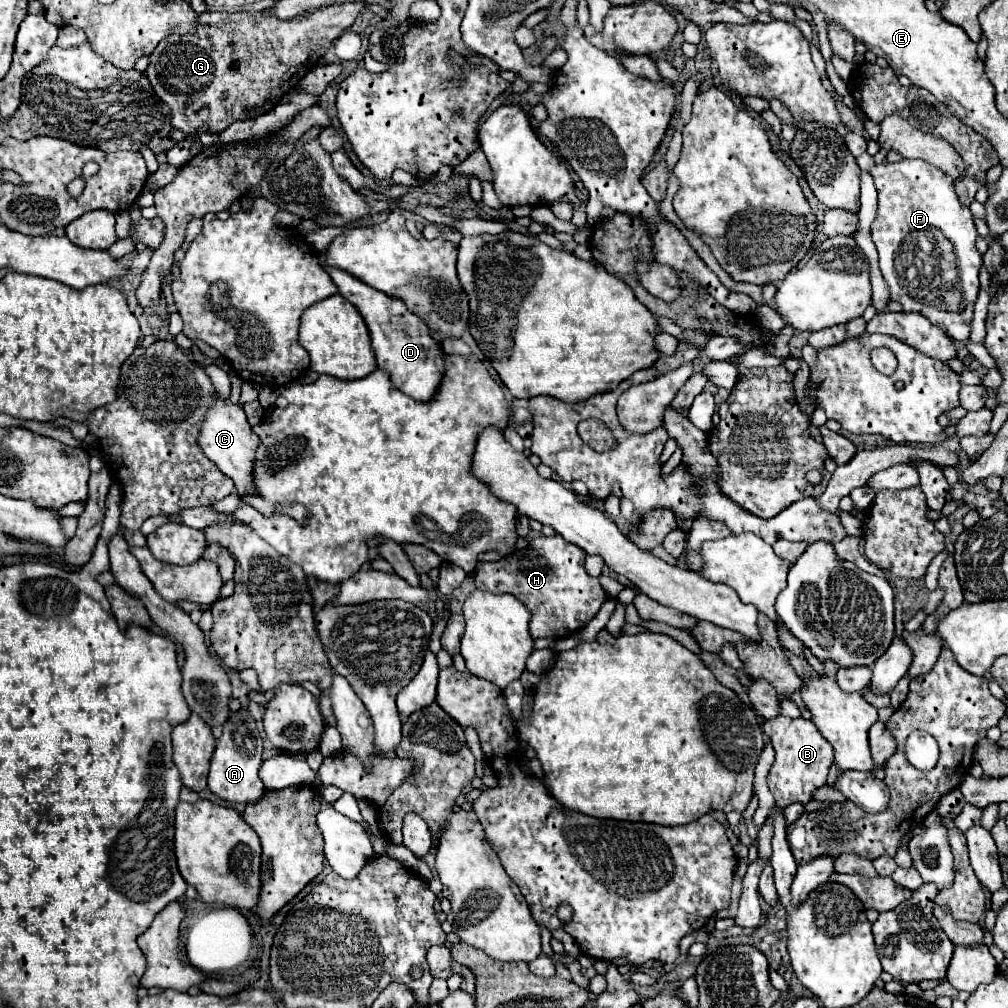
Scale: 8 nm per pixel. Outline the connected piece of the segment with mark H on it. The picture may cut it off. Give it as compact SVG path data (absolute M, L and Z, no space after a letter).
M561 535L535 537L523 551L509 555L497 563L479 563L475 569L475 585L489 593L509 593L517 597L533 615L533 639L565 639L583 629L601 609L607 593L597 577L585 571L587 553L565 541Z

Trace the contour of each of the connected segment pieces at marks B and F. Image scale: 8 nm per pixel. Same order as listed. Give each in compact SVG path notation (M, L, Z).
M781 715L777 719L769 719L765 721L763 731L771 737L775 747L775 763L767 775L767 781L777 805L785 809L791 803L809 803L813 793L827 781L829 767L833 765L833 747L829 747L821 733L817 733L817 727L803 717L791 719Z
M863 153L857 159L857 163L863 171L867 171L873 177L873 183L879 193L879 209L871 225L871 237L879 251L879 267L883 279L891 289L891 301L901 303L903 311L917 311L925 315L951 339L967 341L971 333L973 305L979 293L979 267L983 261L975 249L975 217L967 205L961 205L955 193L953 179L935 165L929 165L919 159L903 159L899 163L875 163L869 153Z

